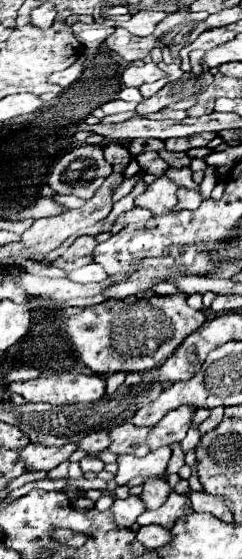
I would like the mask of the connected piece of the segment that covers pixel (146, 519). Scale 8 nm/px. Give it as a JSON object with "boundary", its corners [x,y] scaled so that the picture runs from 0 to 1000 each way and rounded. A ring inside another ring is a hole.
{"boundary":[[[707,880],[707,887],[690,891],[690,898],[682,898],[665,909],[649,909],[649,912],[599,912],[599,916],[566,927],[566,937],[574,937],[574,941],[657,937],[657,941],[707,948],[715,937],[723,937],[740,927],[756,927],[756,923],[773,923],[773,919],[789,919],[789,916],[798,916],[798,909],[789,909],[781,891],[764,891],[764,887],[731,884],[731,880]]]}

